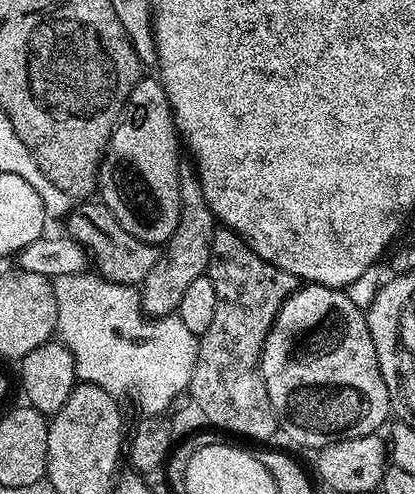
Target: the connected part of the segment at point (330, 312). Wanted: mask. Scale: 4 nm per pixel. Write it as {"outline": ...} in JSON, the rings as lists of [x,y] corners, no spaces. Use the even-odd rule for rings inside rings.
{"outline":[[[306,283],[290,294],[283,302],[283,306],[265,339],[265,345],[261,351],[261,373],[263,374],[263,382],[267,386],[267,398],[271,398],[271,406],[277,415],[280,431],[286,432],[301,448],[320,450],[335,442],[343,442],[360,436],[372,436],[382,431],[380,428],[384,426],[385,419],[390,419],[391,409],[387,394],[387,382],[383,382],[383,374],[379,374],[379,358],[375,354],[375,342],[371,342],[371,330],[365,321],[365,312],[355,302],[351,302],[348,291],[328,288],[322,284]]]}

